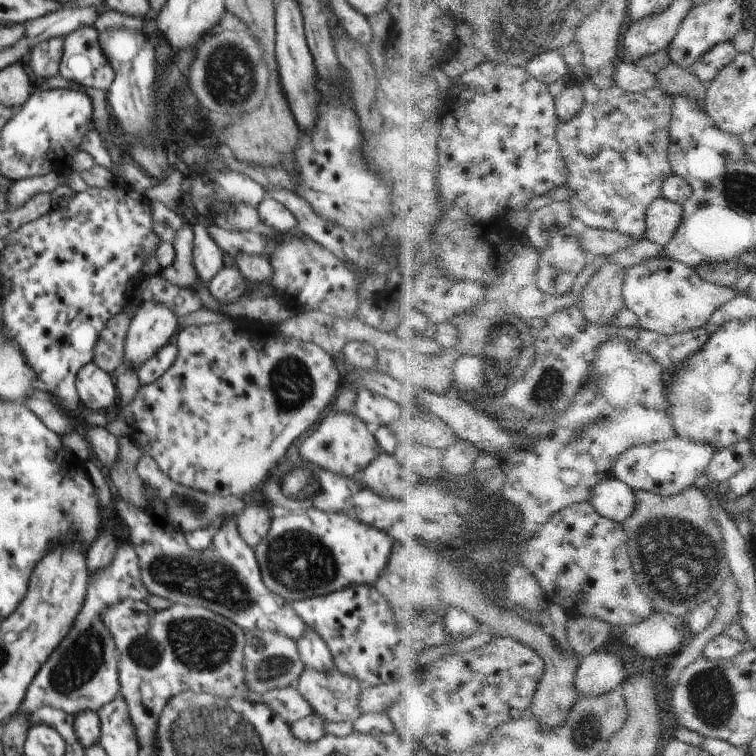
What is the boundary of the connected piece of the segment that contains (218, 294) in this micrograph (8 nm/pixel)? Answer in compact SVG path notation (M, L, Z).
M235 265L232 267L223 267L210 280L208 292L219 304L235 303L238 301L238 298L241 298L248 292L244 279Z

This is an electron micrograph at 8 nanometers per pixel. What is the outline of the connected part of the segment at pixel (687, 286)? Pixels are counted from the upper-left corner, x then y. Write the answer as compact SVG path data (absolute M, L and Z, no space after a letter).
M654 258L648 264L638 264L638 266L628 269L628 274L626 274L626 305L640 318L640 325L643 328L666 335L674 335L706 327L718 310L721 310L728 302L732 302L742 294L743 292L734 290L734 286L719 286L708 282L692 266L670 258Z

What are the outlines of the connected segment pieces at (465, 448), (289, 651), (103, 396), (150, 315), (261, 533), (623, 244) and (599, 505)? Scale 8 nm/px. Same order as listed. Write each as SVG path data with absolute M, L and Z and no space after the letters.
M466 439L458 440L454 446L445 450L444 471L456 476L471 474L482 452L484 451L474 442Z
M252 630L248 637L248 644L244 646L244 682L248 688L258 695L277 690L296 683L305 670L304 662L300 658L296 641L284 634L272 630Z
M90 362L76 376L75 388L87 412L100 412L118 403L117 389L110 374Z
M142 301L130 322L124 344L124 367L139 368L180 329L178 316L162 302Z
M264 504L262 506L248 506L236 516L235 523L244 543L255 549L270 530L272 512Z
M592 227L584 229L580 234L580 240L592 257L607 257L639 243L636 238L632 237L632 234Z
M613 475L594 490L593 506L606 518L626 523L638 508L637 491Z

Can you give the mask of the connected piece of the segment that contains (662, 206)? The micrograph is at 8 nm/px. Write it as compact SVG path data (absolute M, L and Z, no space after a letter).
M660 197L649 208L646 238L664 247L670 245L681 229L684 218L684 204Z

